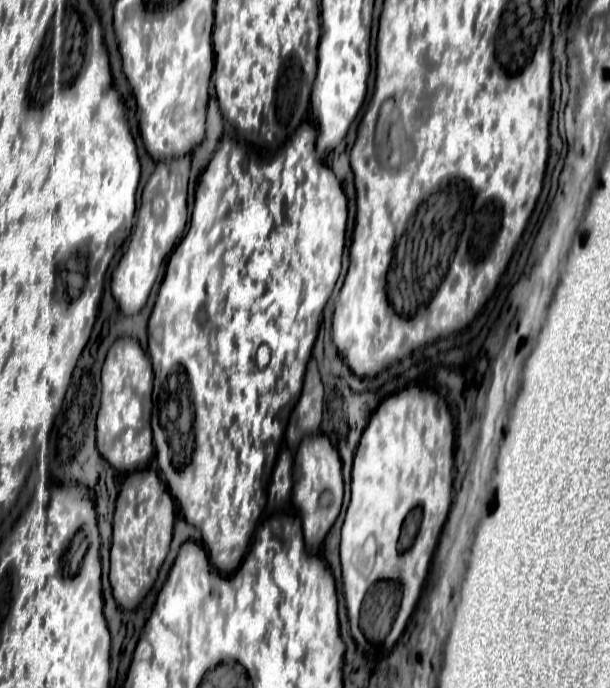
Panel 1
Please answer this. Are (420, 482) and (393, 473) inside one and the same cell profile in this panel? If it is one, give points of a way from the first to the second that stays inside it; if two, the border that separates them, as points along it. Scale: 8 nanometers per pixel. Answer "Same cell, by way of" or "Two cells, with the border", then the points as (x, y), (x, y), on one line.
Same cell, by way of (423, 479), (415, 466), (397, 458)

